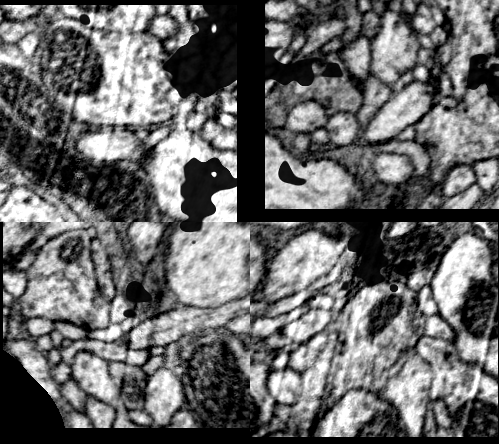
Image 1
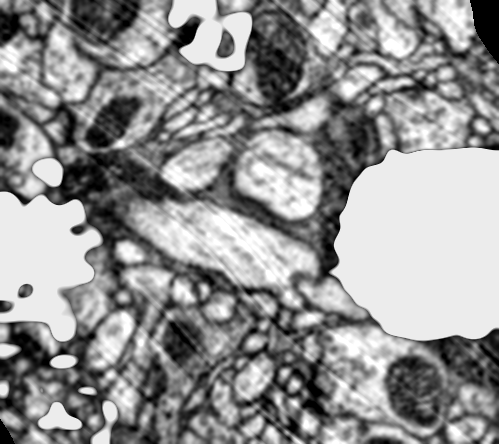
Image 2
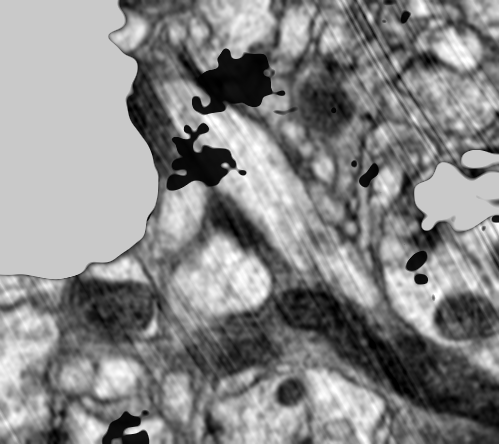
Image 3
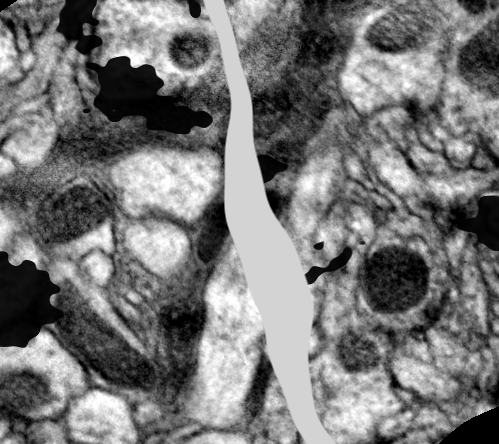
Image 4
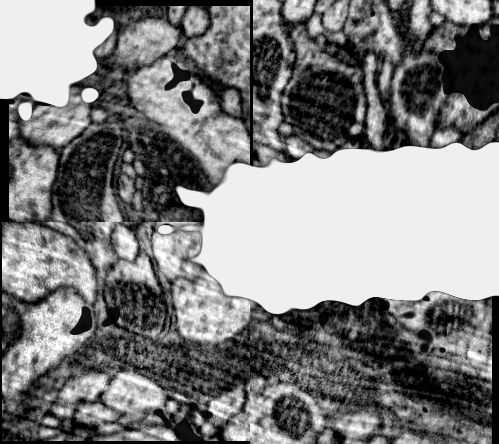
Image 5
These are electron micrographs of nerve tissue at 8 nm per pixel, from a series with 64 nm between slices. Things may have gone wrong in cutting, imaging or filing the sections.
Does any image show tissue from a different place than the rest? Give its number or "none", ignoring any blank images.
none

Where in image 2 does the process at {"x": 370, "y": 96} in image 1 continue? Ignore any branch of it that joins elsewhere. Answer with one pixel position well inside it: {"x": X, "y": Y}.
{"x": 152, "y": 284}

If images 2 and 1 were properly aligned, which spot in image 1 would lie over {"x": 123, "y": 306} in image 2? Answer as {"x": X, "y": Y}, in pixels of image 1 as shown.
{"x": 402, "y": 123}

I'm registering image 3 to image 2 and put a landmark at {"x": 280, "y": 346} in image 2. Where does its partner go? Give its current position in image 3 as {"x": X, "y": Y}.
{"x": 376, "y": 212}

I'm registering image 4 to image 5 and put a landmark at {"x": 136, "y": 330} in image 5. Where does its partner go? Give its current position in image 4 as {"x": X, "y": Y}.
{"x": 62, "y": 192}

